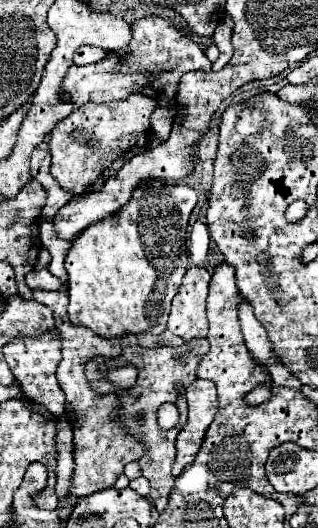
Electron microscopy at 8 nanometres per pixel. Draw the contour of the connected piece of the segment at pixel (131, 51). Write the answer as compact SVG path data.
M144 16L132 22L132 40L126 48L110 52L102 62L88 66L70 66L62 80L62 98L68 98L74 106L82 106L86 102L110 102L110 100L126 100L130 94L144 94L156 100L156 110L152 114L152 132L158 142L166 142L172 130L172 116L168 108L176 104L178 82L180 76L188 70L204 70L210 72L212 62L200 50L196 42L184 36L178 28L172 26L168 18L160 16Z

